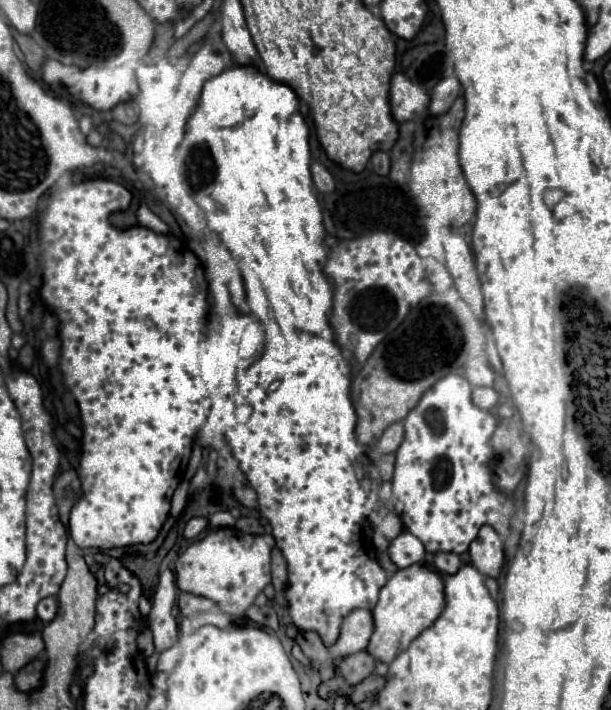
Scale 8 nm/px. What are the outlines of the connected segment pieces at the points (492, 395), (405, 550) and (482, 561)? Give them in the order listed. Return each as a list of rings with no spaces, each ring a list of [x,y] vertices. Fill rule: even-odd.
[[[475,387],[471,399],[473,399],[473,403],[475,403],[479,409],[489,411],[489,409],[493,409],[493,407],[497,405],[499,395],[497,395],[493,389],[489,389],[489,387]]]
[[[403,531],[401,535],[397,535],[389,545],[389,557],[399,569],[405,569],[409,565],[423,561],[425,553],[427,551],[425,551],[423,543],[409,531]]]
[[[483,525],[479,529],[477,539],[469,545],[469,555],[479,573],[487,577],[499,577],[503,567],[503,543],[493,527]]]

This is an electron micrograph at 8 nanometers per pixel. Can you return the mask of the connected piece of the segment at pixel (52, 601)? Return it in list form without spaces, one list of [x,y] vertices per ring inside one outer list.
[[[47,597],[47,599],[41,599],[39,605],[37,605],[37,617],[45,623],[49,623],[57,613],[57,599],[55,597]]]

